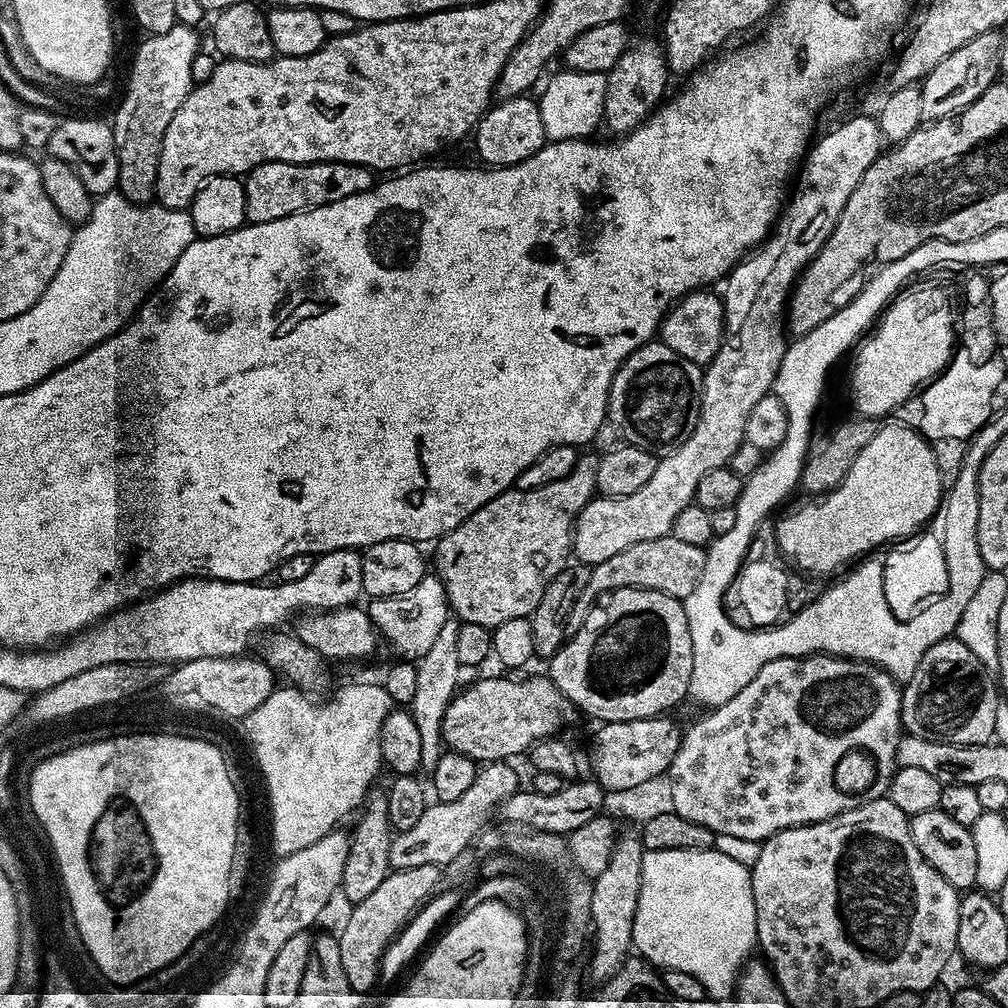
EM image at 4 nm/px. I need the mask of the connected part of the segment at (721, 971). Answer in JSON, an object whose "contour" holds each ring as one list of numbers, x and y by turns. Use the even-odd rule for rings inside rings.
{"contour":[[715,847,702,850,645,851,632,942,635,951,647,963,660,970,673,968,686,974,694,974,694,978,702,982,705,993,711,999,724,1002,731,992,733,995,737,991,742,969,749,963,748,955,752,948,754,952,758,941,749,865,739,864,734,857,716,851]]}

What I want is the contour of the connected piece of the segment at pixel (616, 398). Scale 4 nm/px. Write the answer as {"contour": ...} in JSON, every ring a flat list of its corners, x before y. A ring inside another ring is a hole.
{"contour":[[649,342,625,358,624,365,614,374,607,419,624,435,627,443,645,448,647,452,667,454,683,446,686,438,694,434,694,426,700,421,703,393,704,368,701,365,690,362,690,358,682,358,682,354,674,354,674,350,662,342]]}

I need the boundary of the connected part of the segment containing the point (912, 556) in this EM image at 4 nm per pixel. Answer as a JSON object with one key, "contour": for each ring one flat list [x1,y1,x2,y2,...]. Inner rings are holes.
{"contour":[[924,533,915,535,910,545,892,551,883,561,883,594,892,616,899,621,912,620,924,603,948,591,949,572,943,541,937,535]]}

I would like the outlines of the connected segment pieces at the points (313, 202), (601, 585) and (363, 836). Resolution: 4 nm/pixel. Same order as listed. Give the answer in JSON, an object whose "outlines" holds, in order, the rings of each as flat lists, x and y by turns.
{"outlines":[[[266,162,257,168,251,168,243,181,246,190,246,221,250,224,261,224,286,218,290,214,314,210,330,202,342,202,342,198,350,198,350,194,362,194,372,188,374,172,366,166,346,162]],[[671,534,654,538,650,542,634,542,634,546,626,546,626,550,614,554,614,558,606,558,606,562,592,568,586,590,578,594,578,603,574,610,570,610,569,633,579,630,588,616,590,606,595,605,605,594,617,592,620,588,649,588,677,598,688,596,690,590,698,586,698,578,702,578,705,555,704,548,686,546,686,542,678,542,678,538]],[[376,786,369,791,359,816,360,821,357,822,356,829,351,829,350,832,350,854,346,854,346,867,342,870,342,882,339,887,349,905,362,902,362,898,368,897,382,882,382,878,386,878,389,872,393,871,390,846,394,829,388,813,388,794,383,787]]]}

